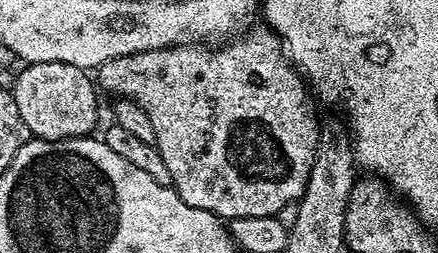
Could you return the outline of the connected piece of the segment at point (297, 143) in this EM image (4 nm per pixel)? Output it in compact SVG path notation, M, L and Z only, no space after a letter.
M262 27L245 33L243 37L240 35L222 46L181 44L174 48L158 48L110 60L100 64L97 69L97 80L102 91L104 88L107 92L116 92L114 94L116 97L137 102L137 106L141 106L141 110L149 114L149 122L153 122L154 145L161 154L161 158L165 158L165 166L169 166L169 178L175 193L189 206L197 206L197 210L209 210L213 215L227 222L246 216L278 217L283 206L298 201L309 182L309 174L315 161L315 148L319 145L321 120L315 117L315 108L311 105L312 93L303 77L295 71L290 59L285 55L285 49L279 37L271 31L270 27Z

